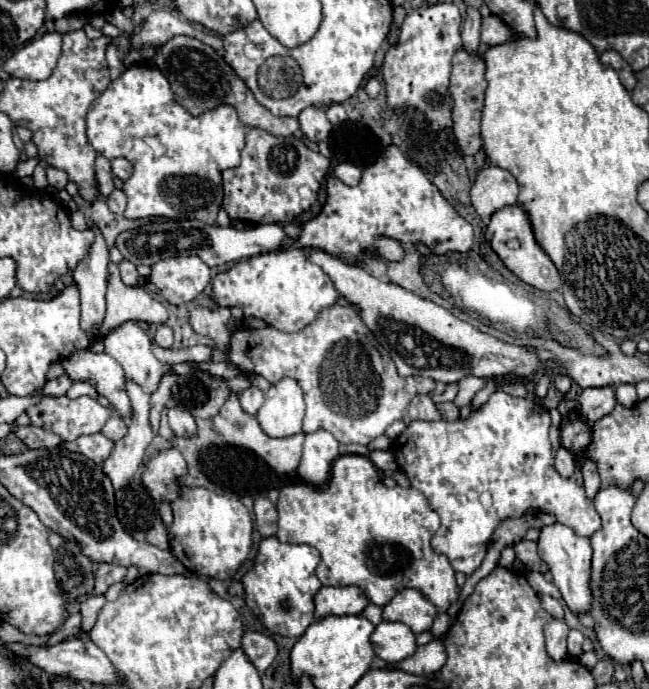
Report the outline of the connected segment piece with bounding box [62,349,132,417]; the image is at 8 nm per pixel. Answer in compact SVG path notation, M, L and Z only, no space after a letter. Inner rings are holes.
M80 349L72 351L64 361L62 361L64 373L72 381L86 381L90 383L98 395L106 397L110 405L124 417L130 417L132 405L130 399L124 391L124 371L106 353L94 353L90 349Z

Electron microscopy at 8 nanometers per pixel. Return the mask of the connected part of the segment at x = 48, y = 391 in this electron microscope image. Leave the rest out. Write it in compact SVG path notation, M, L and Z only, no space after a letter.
M62 375L54 381L46 381L46 385L40 389L40 395L42 397L62 397L70 385L72 385L72 381L66 375Z

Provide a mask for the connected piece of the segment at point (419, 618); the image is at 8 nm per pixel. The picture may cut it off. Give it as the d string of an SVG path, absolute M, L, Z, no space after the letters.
M404 589L400 591L386 607L384 619L392 623L408 625L416 635L428 631L432 627L438 609L418 591L418 589Z

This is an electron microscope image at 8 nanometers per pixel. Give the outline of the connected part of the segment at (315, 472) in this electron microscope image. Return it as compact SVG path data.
M326 429L306 433L302 463L298 475L308 483L324 483L328 479L328 467L340 455L340 443Z

